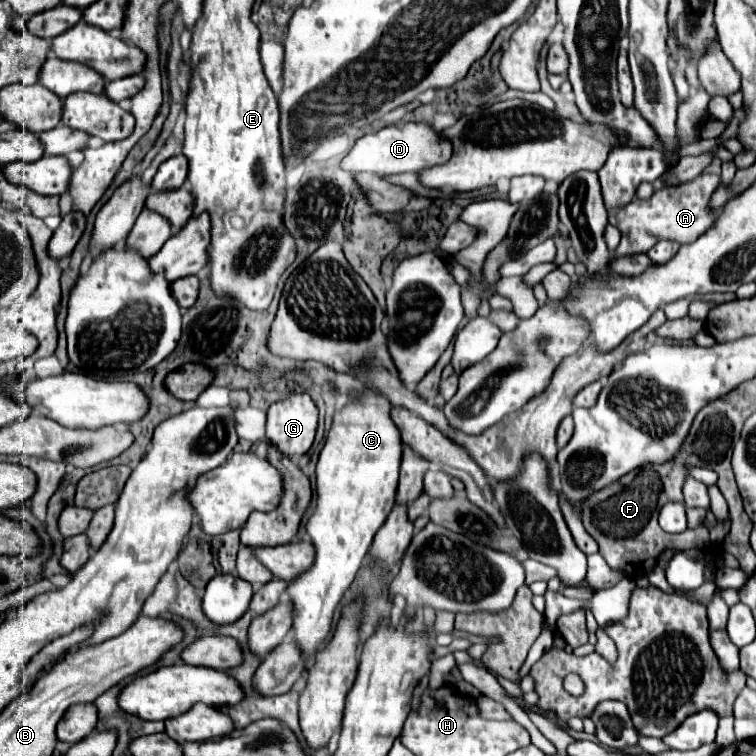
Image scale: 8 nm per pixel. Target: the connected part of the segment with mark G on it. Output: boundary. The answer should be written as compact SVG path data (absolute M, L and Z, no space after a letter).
M290 393L268 409L266 441L276 445L288 457L304 455L316 435L318 407L312 397L304 393Z

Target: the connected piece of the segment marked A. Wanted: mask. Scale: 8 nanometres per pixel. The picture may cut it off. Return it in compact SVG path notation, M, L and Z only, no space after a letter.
M702 173L692 183L682 183L680 187L662 187L662 189L654 191L654 195L650 199L642 201L636 197L636 199L632 199L630 205L610 213L608 223L614 225L622 233L620 245L614 251L614 255L646 253L662 239L676 241L680 245L696 241L716 219L716 211L708 209L708 201L718 185L720 185L718 175Z

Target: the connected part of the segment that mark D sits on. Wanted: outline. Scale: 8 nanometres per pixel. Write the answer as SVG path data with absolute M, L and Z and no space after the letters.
M402 123L398 127L384 127L378 133L364 135L356 141L354 149L342 159L342 169L360 173L370 171L380 177L404 171L424 171L424 167L434 167L446 163L452 157L452 143L440 139L440 133L428 123Z

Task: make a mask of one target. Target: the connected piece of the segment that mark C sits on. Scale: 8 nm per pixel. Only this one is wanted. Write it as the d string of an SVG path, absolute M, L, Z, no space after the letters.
M356 393L356 399L350 399L334 415L320 451L316 463L318 507L306 525L316 547L316 561L306 573L290 581L284 595L294 607L292 631L304 657L314 655L318 643L330 633L336 605L354 581L376 531L384 525L396 503L402 443L400 431L388 419L388 411L392 411L392 405L384 395Z

